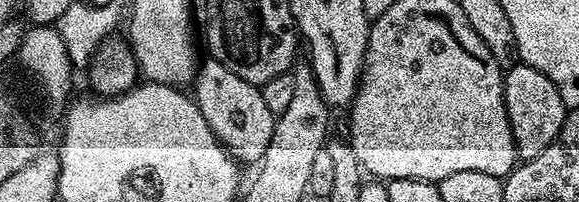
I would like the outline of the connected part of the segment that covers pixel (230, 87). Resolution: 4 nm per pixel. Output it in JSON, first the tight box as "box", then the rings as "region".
{"box":[193,58,277,165],"region":[[[207,58],[200,63],[193,81],[194,88],[193,99],[205,122],[209,122],[213,134],[228,152],[244,165],[254,165],[262,160],[277,118],[271,113],[269,106],[265,106],[260,85],[245,82],[245,78],[233,74],[233,70],[226,68],[220,60]]]}

